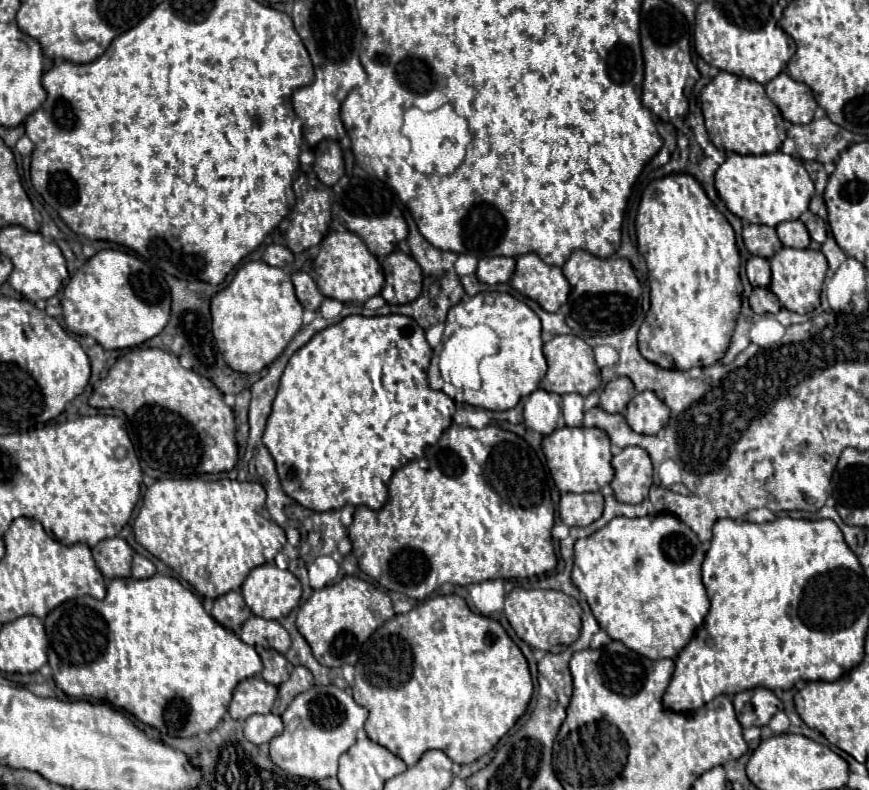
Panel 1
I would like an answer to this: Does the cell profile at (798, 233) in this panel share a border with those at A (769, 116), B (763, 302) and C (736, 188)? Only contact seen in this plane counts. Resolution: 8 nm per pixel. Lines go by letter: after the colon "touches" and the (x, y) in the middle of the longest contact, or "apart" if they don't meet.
A: apart
B: apart
C: touches (787, 221)

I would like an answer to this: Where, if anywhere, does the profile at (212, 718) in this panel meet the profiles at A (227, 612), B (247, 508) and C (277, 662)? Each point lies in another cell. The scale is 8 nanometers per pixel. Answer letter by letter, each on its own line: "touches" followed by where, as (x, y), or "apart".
A: touches (220, 624)
B: touches (198, 596)
C: touches (260, 659)

